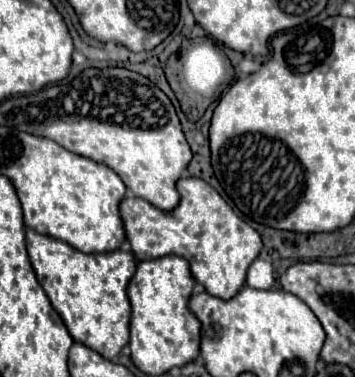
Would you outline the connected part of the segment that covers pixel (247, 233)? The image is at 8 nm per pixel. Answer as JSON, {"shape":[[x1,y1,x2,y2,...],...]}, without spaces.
{"shape":[[182,177,176,187,180,203,172,211,160,211,154,205,146,205,140,197,124,197,120,201,120,217,134,255,140,261,162,255,180,255,188,259,192,277,202,283,210,295,222,299,234,297,246,281,248,265,262,249,260,235,244,223,206,181]]}

